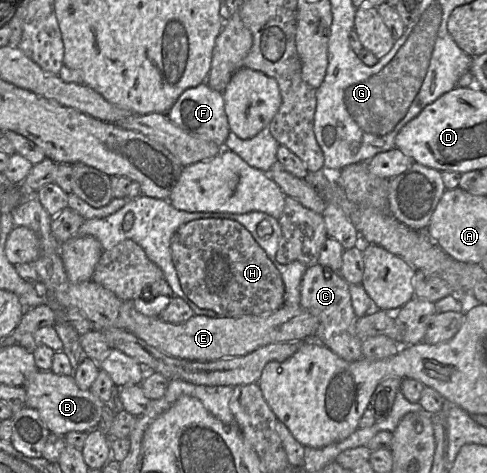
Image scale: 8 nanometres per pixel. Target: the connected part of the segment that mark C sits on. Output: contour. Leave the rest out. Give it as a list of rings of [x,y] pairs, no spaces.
[[[319,263],[307,267],[300,284],[300,305],[318,319],[318,328],[313,336],[317,342],[346,361],[363,358],[362,340],[355,335],[358,317],[352,307],[349,283],[340,274]]]

